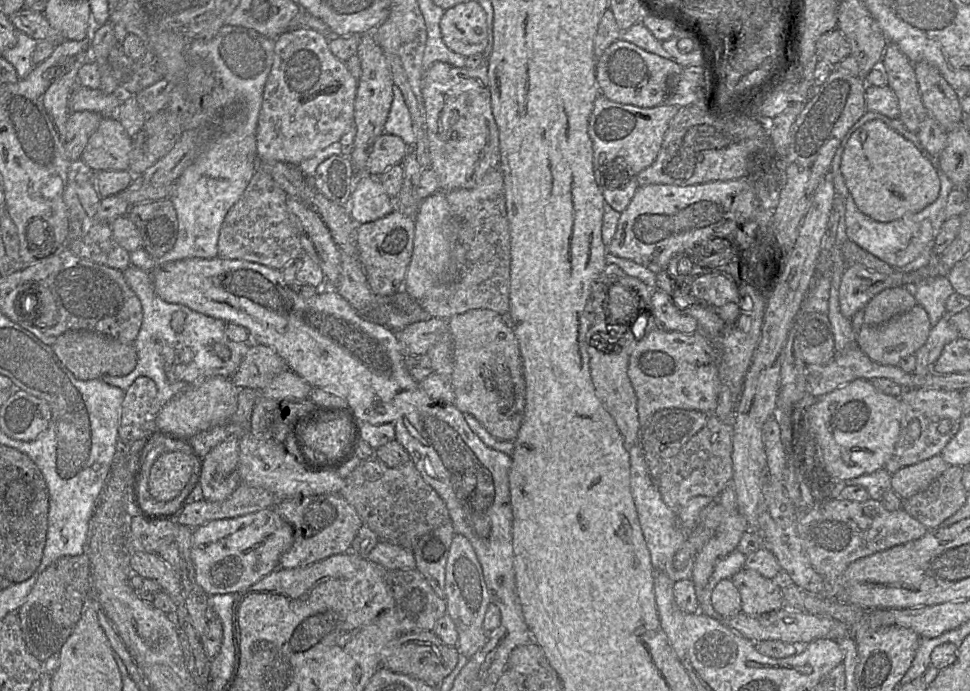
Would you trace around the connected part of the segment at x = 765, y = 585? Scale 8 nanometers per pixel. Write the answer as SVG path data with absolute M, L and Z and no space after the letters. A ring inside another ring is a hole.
M743 568L731 578L741 595L741 611L760 616L783 609L781 584L758 572Z

